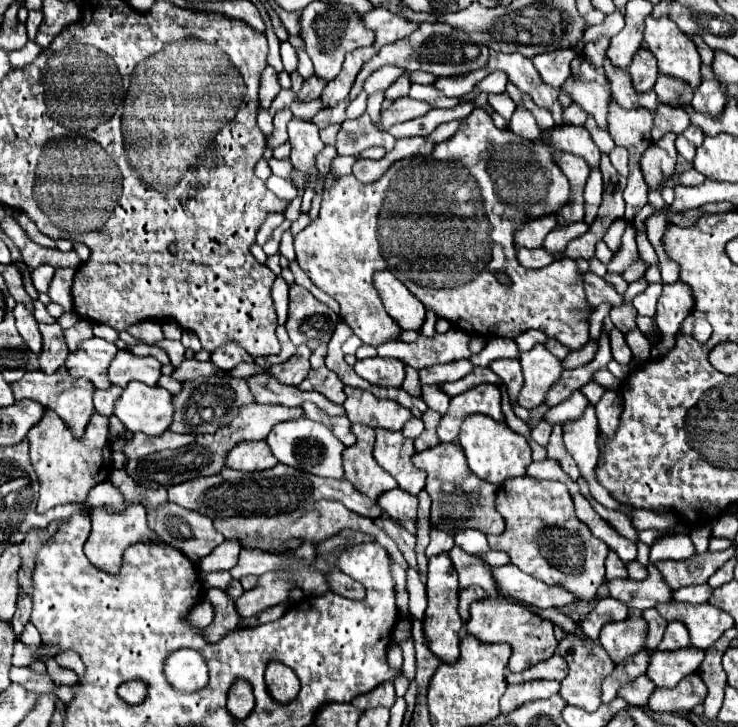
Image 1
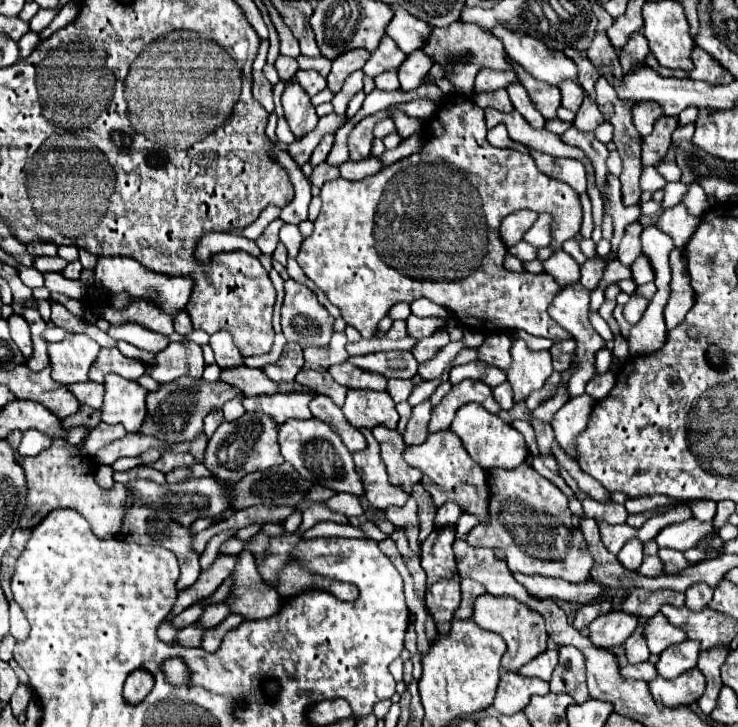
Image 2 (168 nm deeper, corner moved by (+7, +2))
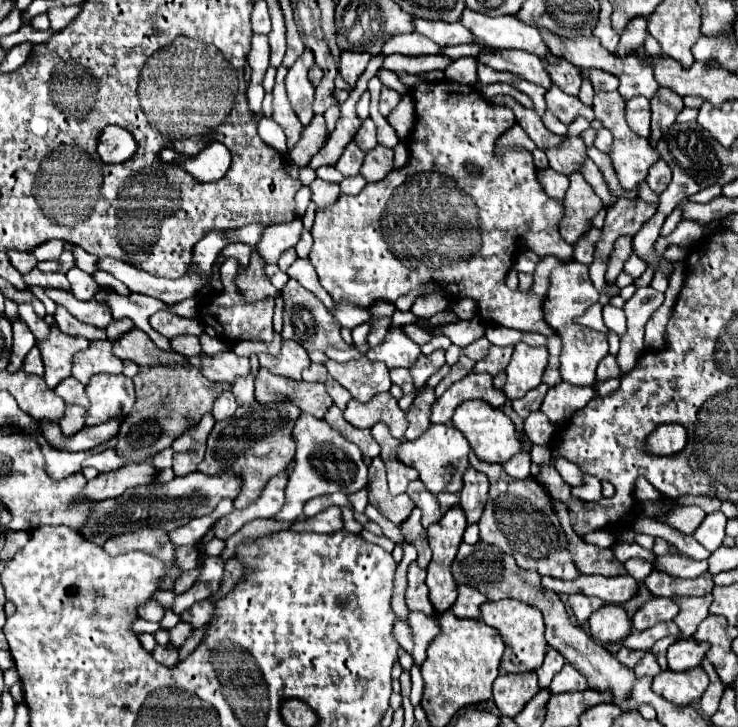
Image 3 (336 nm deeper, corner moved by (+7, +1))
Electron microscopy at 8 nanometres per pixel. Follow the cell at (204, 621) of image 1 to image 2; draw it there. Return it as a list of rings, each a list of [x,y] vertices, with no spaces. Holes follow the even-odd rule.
[[[165,619],[165,621],[159,625],[157,633],[159,633],[159,637],[161,637],[165,643],[173,643],[173,641],[177,639],[179,629],[173,625],[173,621],[171,621],[171,619]]]

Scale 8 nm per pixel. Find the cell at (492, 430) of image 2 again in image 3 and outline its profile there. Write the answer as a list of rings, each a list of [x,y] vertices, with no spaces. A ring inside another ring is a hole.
[[[469,400],[463,402],[461,406],[457,406],[455,414],[453,414],[453,424],[457,430],[463,432],[463,436],[469,440],[473,452],[477,454],[479,460],[483,462],[505,462],[509,460],[513,454],[521,452],[521,442],[519,436],[515,432],[513,422],[509,420],[509,416],[505,416],[501,410],[485,404],[485,400]]]

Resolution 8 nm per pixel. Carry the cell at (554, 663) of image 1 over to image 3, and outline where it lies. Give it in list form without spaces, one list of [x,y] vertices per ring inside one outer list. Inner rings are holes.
[[[549,650],[543,666],[535,670],[539,676],[539,688],[549,688],[553,676],[563,668],[563,664],[565,664],[565,658],[561,654],[557,654],[557,650]]]

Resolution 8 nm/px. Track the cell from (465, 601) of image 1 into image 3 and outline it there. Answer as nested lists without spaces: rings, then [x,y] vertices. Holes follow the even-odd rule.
[[[459,586],[459,594],[451,606],[451,612],[459,618],[479,618],[479,608],[485,602],[487,598],[481,596],[479,590],[473,590],[469,586]]]

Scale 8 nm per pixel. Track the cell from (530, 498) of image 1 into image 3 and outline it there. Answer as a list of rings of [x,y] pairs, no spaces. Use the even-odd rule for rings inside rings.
[[[469,452],[469,464],[483,472],[489,478],[489,498],[485,512],[479,520],[481,540],[487,544],[495,544],[501,550],[513,554],[517,566],[525,570],[537,570],[541,576],[553,576],[563,580],[573,580],[579,576],[579,570],[573,566],[573,560],[567,552],[567,540],[561,530],[557,514],[553,514],[549,506],[547,490],[535,482],[533,478],[517,480],[511,478],[501,464],[481,462],[475,452]]]

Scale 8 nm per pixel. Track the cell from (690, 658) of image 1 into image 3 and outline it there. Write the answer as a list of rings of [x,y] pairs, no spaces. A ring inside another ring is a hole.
[[[689,638],[689,640],[677,640],[667,650],[669,668],[677,670],[677,672],[691,670],[691,668],[695,668],[695,666],[701,664],[701,660],[703,660],[703,656],[705,656],[707,650],[709,650],[707,642],[697,642],[693,638]]]

